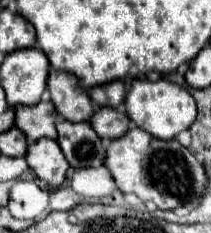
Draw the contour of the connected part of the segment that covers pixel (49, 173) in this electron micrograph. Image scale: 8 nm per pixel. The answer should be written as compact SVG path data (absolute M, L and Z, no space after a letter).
M43 138L33 142L25 158L29 162L29 168L35 172L35 176L43 180L47 186L57 188L65 182L69 162L63 158L63 152L59 150L57 140Z

